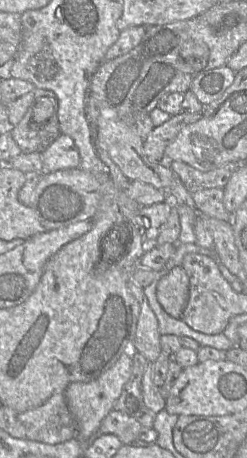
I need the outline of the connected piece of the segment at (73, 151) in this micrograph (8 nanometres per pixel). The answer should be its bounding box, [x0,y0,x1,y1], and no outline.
[42,133,81,173]

